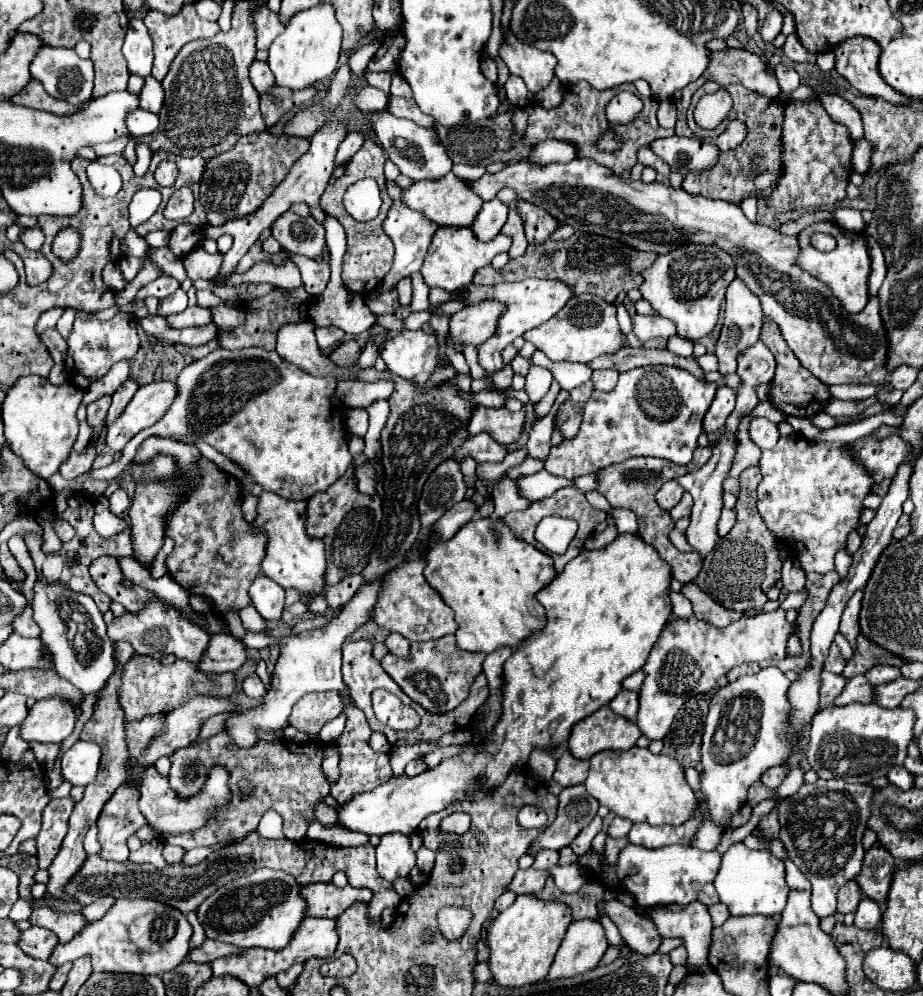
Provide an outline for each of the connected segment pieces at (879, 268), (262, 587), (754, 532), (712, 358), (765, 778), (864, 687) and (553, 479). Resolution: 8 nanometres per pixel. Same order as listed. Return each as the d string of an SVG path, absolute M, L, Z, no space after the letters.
M868 236L868 250L870 250L870 258L872 258L872 272L870 272L870 280L868 280L868 292L870 292L870 296L876 296L886 276L887 267L879 243L870 236Z
M260 574L252 582L250 598L252 598L252 606L258 610L258 614L266 622L274 622L274 620L278 620L282 616L284 590L280 586L276 586L276 582L266 578L264 574Z
M750 466L740 474L740 496L734 508L736 524L722 540L722 546L704 558L704 566L694 580L710 598L736 612L760 610L768 602L766 592L776 584L776 580L780 580L780 568L782 568L782 562L778 558L780 542L774 534L768 532L756 510L758 484L760 484L758 466Z
M705 353L704 355L696 358L698 365L704 372L718 371L718 359L713 353Z
M782 764L782 766L774 766L774 768L770 768L770 770L766 770L764 774L762 774L762 782L770 788L770 790L776 790L778 786L780 786L780 782L784 780L784 776L786 776L786 772L788 772L788 768Z
M854 676L846 682L840 698L836 698L836 706L846 706L852 702L864 702L870 704L874 702L876 688L866 680L866 676Z
M542 469L524 480L518 480L518 484L520 484L524 496L528 496L530 500L542 500L544 496L554 494L554 490L558 490L562 486L572 486L574 480L566 480L566 478L555 476Z

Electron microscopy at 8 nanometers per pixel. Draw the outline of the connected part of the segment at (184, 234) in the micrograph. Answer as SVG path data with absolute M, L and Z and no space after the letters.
M180 224L176 226L176 230L170 236L170 250L174 252L174 256L186 256L192 248L196 248L202 240L202 226L190 226L190 224Z

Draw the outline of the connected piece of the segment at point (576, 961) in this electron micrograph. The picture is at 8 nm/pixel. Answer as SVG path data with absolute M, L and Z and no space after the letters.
M598 920L572 922L550 968L548 980L576 976L594 968L602 960L608 946L606 932Z

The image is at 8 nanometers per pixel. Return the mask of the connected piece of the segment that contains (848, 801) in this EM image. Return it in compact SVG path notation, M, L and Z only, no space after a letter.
M840 778L816 780L814 784L802 784L802 788L784 800L778 802L778 822L780 822L780 840L788 852L788 858L808 876L812 884L812 910L816 916L830 916L836 912L836 892L848 882L854 880L862 868L864 848L862 836L868 828L872 814L872 800L876 788L872 784L848 784Z

